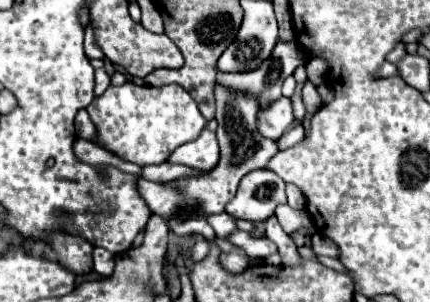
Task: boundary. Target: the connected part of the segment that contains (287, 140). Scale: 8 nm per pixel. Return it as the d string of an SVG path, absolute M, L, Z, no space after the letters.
M299 125L299 127L293 127L293 129L289 129L285 135L281 135L281 139L277 141L277 143L279 143L279 149L287 149L287 147L299 143L303 137L305 137L303 127L301 127L301 125Z

